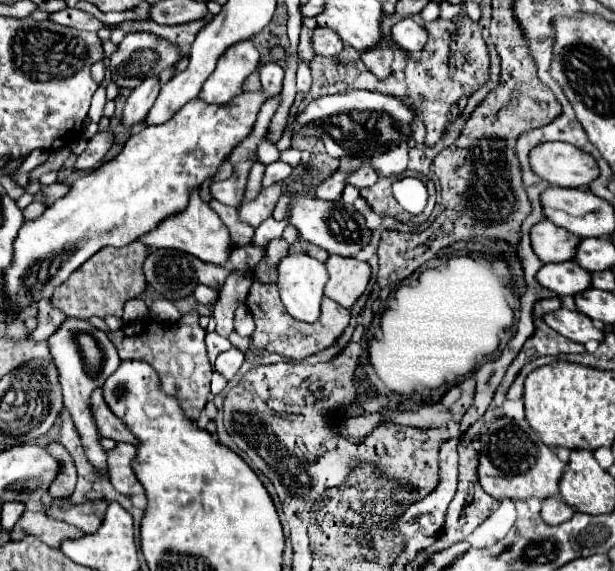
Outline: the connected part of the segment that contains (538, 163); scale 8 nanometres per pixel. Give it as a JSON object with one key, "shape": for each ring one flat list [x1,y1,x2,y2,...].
{"shape":[[546,141,530,151,532,171,556,187,582,187,598,177,598,165,592,155,570,143]]}

